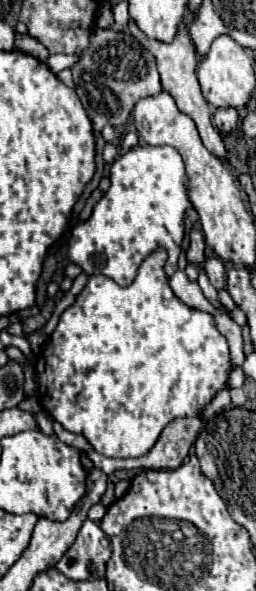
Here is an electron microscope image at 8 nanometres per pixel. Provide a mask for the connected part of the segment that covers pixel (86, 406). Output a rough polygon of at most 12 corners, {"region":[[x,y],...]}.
{"region":[[150,253],[92,275],[36,361],[48,415],[142,457],[230,389]]}

